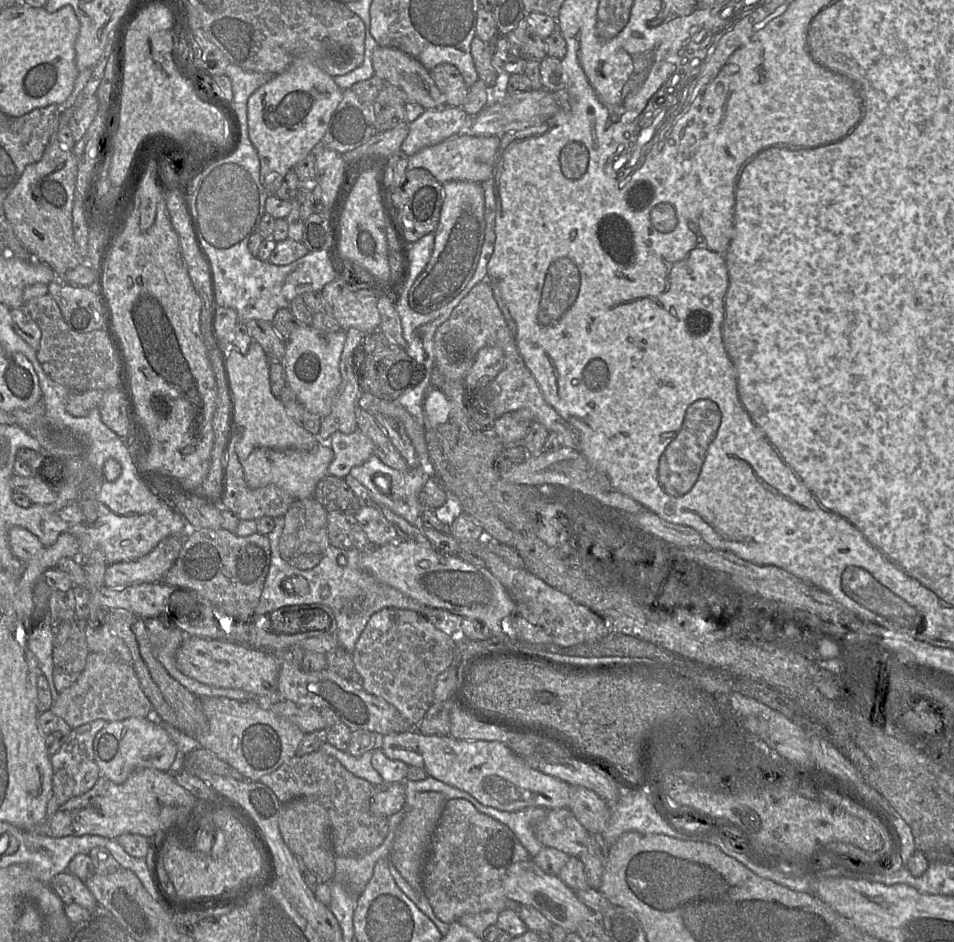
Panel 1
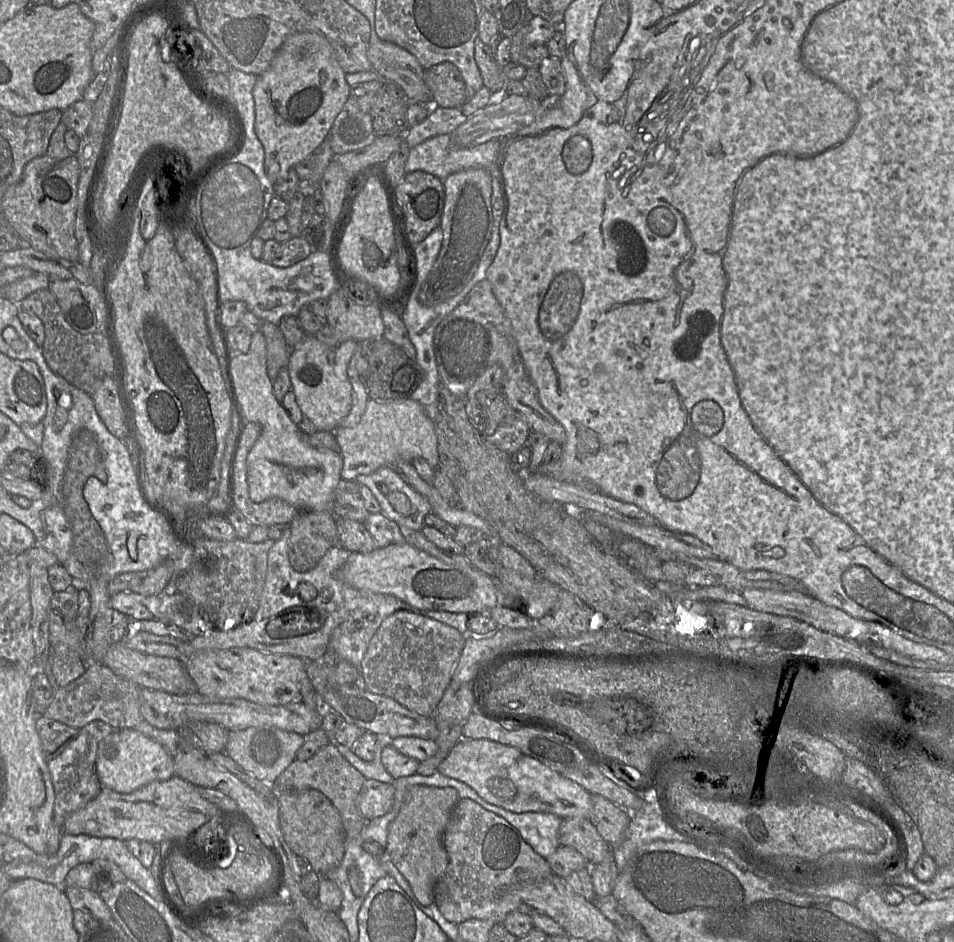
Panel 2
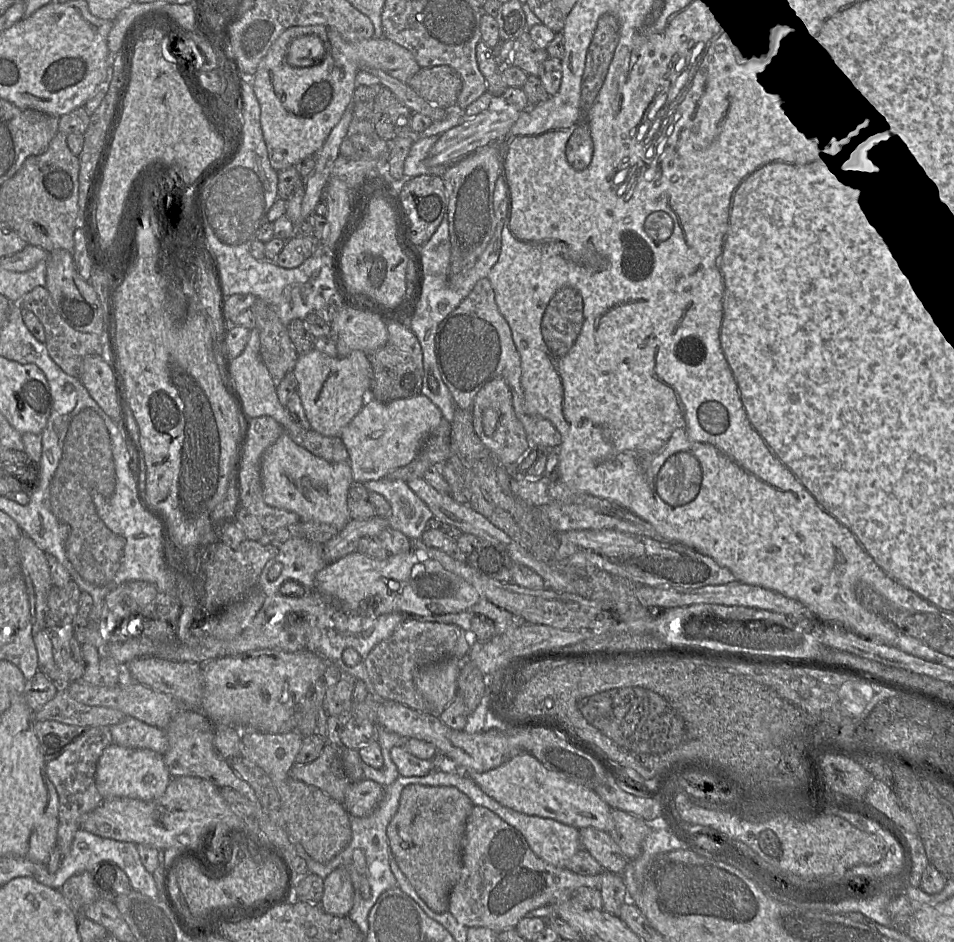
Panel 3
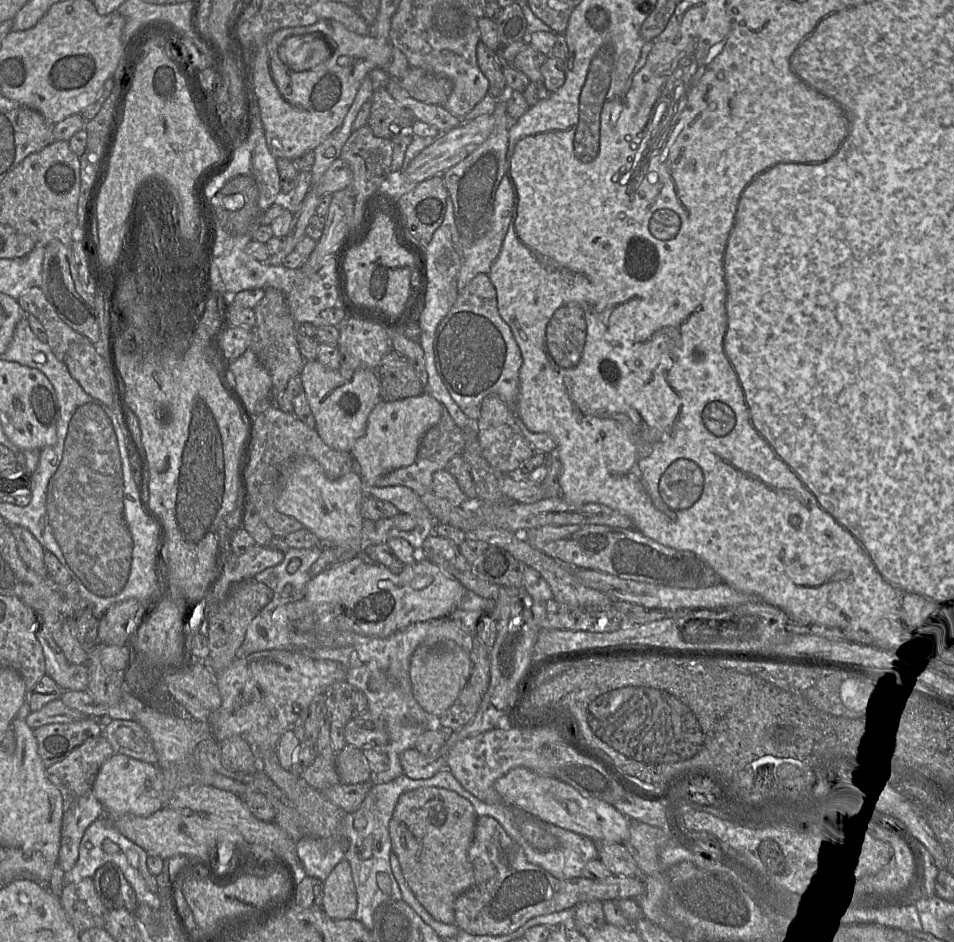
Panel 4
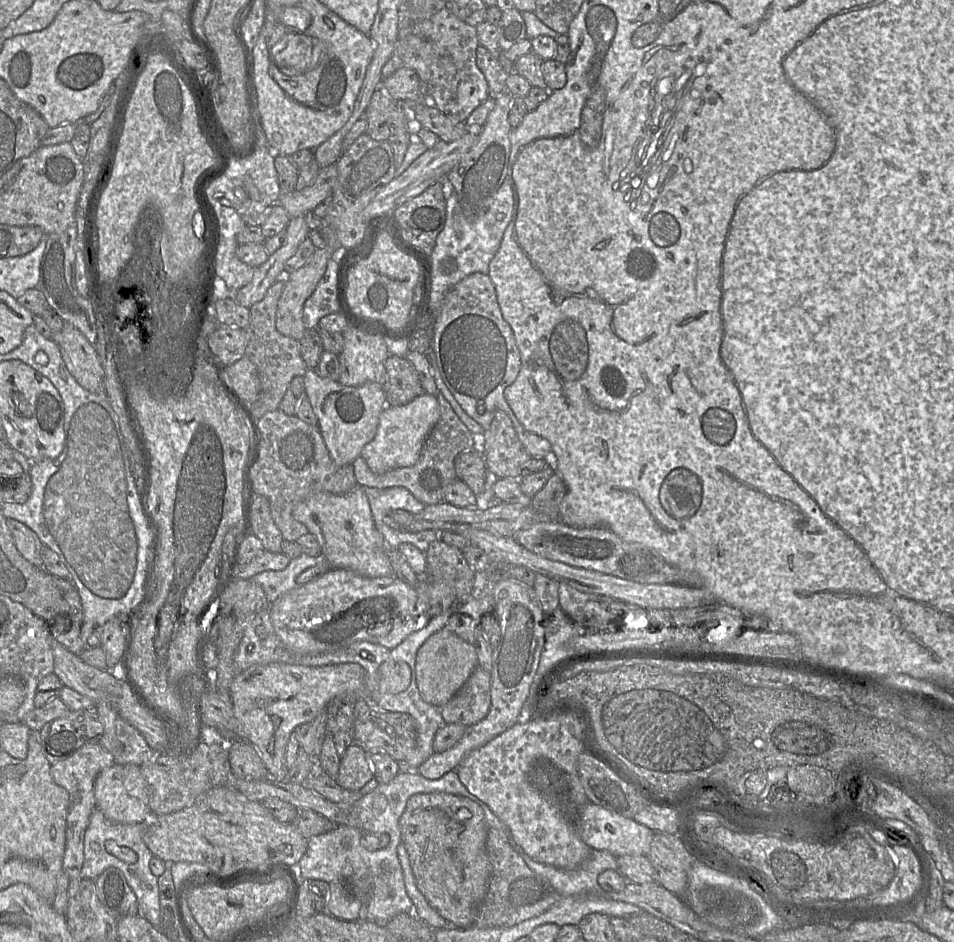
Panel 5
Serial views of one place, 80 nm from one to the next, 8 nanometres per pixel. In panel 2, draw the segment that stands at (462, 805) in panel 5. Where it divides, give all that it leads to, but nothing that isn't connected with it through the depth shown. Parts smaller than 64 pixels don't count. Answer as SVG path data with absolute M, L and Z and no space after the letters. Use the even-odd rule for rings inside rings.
M411 786L405 793L404 802L397 817L388 828L386 851L390 854L393 864L409 882L417 899L426 906L434 903L434 885L448 866L448 855L443 845L443 834L451 812L459 799L457 790L452 787Z

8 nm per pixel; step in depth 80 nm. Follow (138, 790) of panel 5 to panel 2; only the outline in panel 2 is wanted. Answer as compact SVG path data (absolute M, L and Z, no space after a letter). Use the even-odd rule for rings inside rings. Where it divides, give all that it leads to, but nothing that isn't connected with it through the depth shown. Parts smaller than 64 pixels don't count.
M133 728L115 729L98 743L96 773L102 788L118 793L131 793L152 782L174 775L173 756L158 742Z

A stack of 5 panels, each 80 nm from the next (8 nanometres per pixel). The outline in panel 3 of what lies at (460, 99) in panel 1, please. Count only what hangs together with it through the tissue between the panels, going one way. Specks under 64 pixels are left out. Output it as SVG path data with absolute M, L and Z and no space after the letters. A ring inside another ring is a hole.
M440 65L421 68L407 85L429 103L446 109L456 105L463 82L452 67Z

